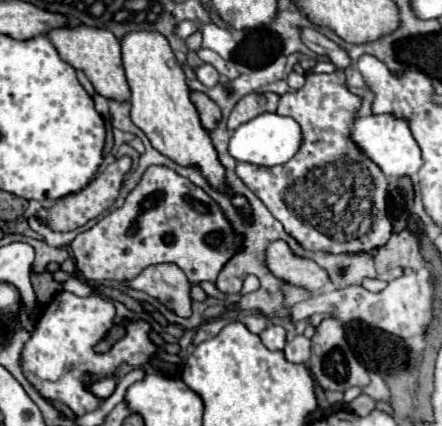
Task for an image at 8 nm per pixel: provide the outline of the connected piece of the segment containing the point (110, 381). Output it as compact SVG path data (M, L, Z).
M88 374L86 382L84 382L86 390L88 390L92 396L96 396L98 400L110 398L110 396L114 394L114 390L116 390L116 384L118 384L118 380L116 380L114 374L110 374L110 376L90 376L90 374Z

